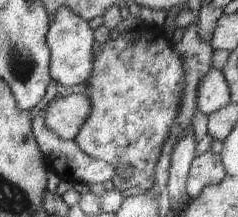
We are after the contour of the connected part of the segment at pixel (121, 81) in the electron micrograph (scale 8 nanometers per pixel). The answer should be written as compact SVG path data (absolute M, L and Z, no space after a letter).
M128 30L120 34L113 34L104 44L92 47L94 66L87 80L86 96L91 104L90 114L74 137L76 144L92 158L105 160L115 170L123 166L134 168L133 176L129 180L115 175L111 178L116 189L125 197L142 194L156 188L156 163L168 136L173 120L179 109L179 102L183 93L184 68L181 64L182 54L174 50L164 34L156 34L150 42L152 30Z

